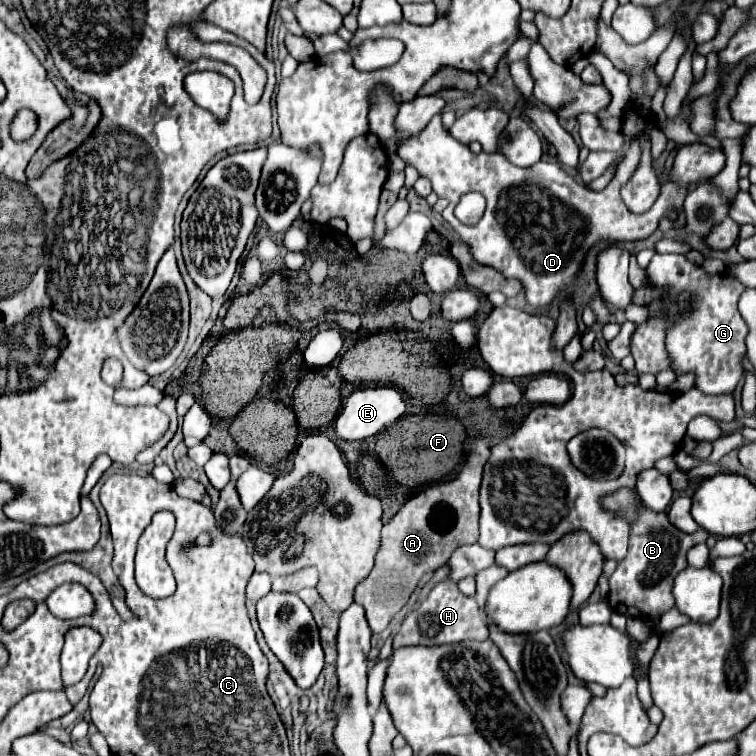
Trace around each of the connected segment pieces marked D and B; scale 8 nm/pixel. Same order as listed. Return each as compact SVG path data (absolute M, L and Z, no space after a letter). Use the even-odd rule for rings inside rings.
M435 114L435 118L423 130L423 136L403 142L397 154L405 164L413 166L421 176L431 180L433 192L439 198L449 200L449 206L441 216L469 246L473 260L497 270L505 278L519 280L525 290L525 300L533 308L549 308L559 294L571 292L571 286L581 274L591 246L601 240L617 244L649 238L659 228L661 218L669 218L673 208L677 214L681 212L691 184L719 174L725 166L725 154L719 150L711 150L703 144L683 146L677 152L673 168L651 210L635 214L621 200L619 188L637 168L641 156L638 142L631 143L625 162L621 162L615 178L601 192L587 190L557 162L537 162L529 168L517 168L511 166L511 162L507 162L507 158L501 154L473 154L467 144L459 142L447 132L441 114ZM471 190L477 190L487 198L487 210L475 226L463 226L453 216L453 206L461 194Z
M619 490L607 498L603 498L603 506L609 510L619 512L627 520L631 520L631 536L629 536L629 552L627 558L623 558L617 566L617 570L611 574L611 590L607 596L607 602L613 612L627 614L631 618L651 618L651 616L661 616L667 610L673 608L673 598L671 598L671 582L677 572L681 572L687 566L685 554L699 542L707 540L707 532L699 530L693 536L681 536L683 532L675 530L671 526L669 518L647 506L637 508L635 506L635 494L629 490Z

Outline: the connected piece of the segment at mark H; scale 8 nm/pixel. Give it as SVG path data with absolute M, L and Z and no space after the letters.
M451 580L440 582L431 590L427 600L423 600L401 624L401 630L395 634L393 648L405 646L435 646L435 644L455 644L469 638L485 640L487 626L483 616L479 614L475 598L465 598L457 584Z

